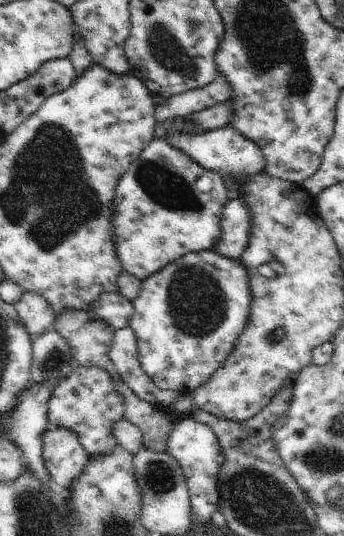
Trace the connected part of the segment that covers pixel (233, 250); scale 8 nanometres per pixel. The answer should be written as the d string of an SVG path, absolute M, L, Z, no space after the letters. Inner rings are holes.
M239 198L228 201L223 206L220 226L223 236L212 250L220 256L238 259L248 246L248 232L252 226L245 203Z

